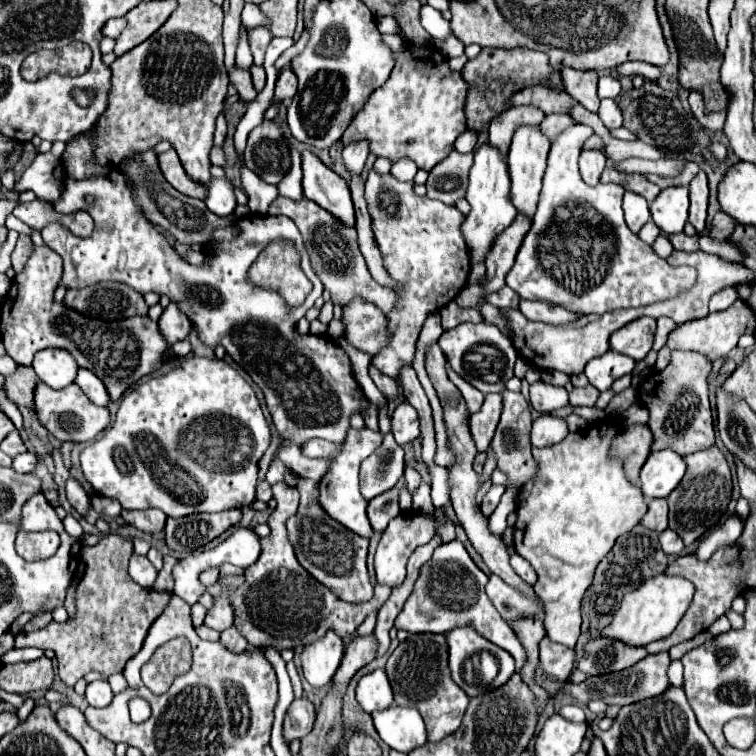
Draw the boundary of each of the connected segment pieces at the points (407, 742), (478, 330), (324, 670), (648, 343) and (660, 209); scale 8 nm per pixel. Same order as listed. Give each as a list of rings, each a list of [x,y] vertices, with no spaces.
[[[392,704],[386,710],[372,712],[372,720],[376,732],[392,750],[408,754],[426,742],[424,720],[416,708]]]
[[[488,322],[460,324],[452,330],[446,330],[440,336],[438,346],[446,354],[452,370],[484,394],[502,392],[506,388],[504,384],[514,376],[514,362],[518,358],[518,352],[512,346],[510,338],[506,338],[494,324]]]
[[[328,630],[324,638],[304,646],[304,650],[300,654],[304,678],[316,688],[318,686],[328,686],[334,672],[340,666],[342,656],[344,656],[342,638],[336,632]]]
[[[654,318],[632,320],[630,324],[626,324],[626,328],[620,328],[610,336],[610,348],[634,360],[642,360],[652,348],[654,330],[656,330]]]
[[[670,186],[650,204],[652,220],[664,234],[682,232],[688,220],[688,186]]]

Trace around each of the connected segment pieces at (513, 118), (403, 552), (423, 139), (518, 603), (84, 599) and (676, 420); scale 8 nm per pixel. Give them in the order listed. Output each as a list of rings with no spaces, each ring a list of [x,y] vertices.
[[[512,106],[490,122],[490,146],[498,148],[506,158],[512,136],[520,126],[538,126],[544,120],[544,112],[536,106]]]
[[[406,512],[398,518],[394,518],[388,528],[384,530],[380,542],[378,542],[378,548],[376,548],[376,556],[374,556],[374,570],[376,570],[376,582],[378,584],[386,584],[390,588],[402,584],[402,580],[406,578],[406,562],[410,558],[410,554],[426,544],[430,540],[430,536],[434,536],[434,532],[438,530],[440,526],[440,520],[426,520],[424,516],[416,514],[416,512]]]
[[[400,30],[402,52],[394,52],[394,68],[386,84],[382,84],[358,112],[352,124],[342,134],[342,144],[368,140],[370,154],[378,158],[400,160],[410,158],[422,170],[432,170],[452,150],[456,138],[466,130],[464,106],[470,84],[448,66],[446,56],[430,46],[418,46],[406,40]]]
[[[490,574],[486,594],[506,622],[512,622],[520,616],[544,616],[544,608],[538,598],[522,596],[516,588],[510,588],[502,578],[494,574]]]
[[[108,534],[94,546],[82,546],[86,574],[78,584],[76,618],[64,624],[50,622],[46,630],[20,632],[16,636],[16,648],[36,646],[54,650],[60,662],[60,678],[70,688],[92,670],[108,676],[122,672],[124,664],[140,652],[148,628],[162,614],[170,598],[168,592],[142,588],[128,576],[128,556],[132,556],[132,552],[132,542],[120,534]]]
[[[672,352],[670,364],[662,372],[652,372],[638,386],[638,400],[648,408],[654,442],[652,450],[670,448],[680,456],[714,446],[714,424],[708,400],[708,376],[712,364],[698,352]]]

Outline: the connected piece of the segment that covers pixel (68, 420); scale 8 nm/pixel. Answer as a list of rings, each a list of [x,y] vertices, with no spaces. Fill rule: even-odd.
[[[38,382],[34,388],[34,412],[40,424],[60,442],[90,442],[110,424],[108,408],[94,406],[78,384],[70,384],[64,390],[52,390],[44,382]]]

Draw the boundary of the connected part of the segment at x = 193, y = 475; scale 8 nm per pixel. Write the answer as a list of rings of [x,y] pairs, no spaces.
[[[196,356],[196,358],[184,360],[180,366],[176,366],[168,374],[140,384],[136,390],[132,390],[128,396],[124,396],[124,400],[118,408],[118,414],[116,414],[116,422],[112,424],[112,428],[108,428],[104,432],[104,436],[100,440],[88,444],[80,452],[80,464],[82,464],[82,472],[84,472],[86,480],[92,484],[92,488],[100,496],[118,500],[124,510],[158,508],[170,518],[182,518],[182,516],[188,516],[194,512],[222,512],[222,510],[236,508],[238,504],[250,504],[254,500],[254,488],[256,488],[256,480],[258,480],[258,460],[262,458],[268,444],[270,444],[270,426],[262,414],[260,402],[258,402],[252,386],[226,360],[208,360],[208,358]]]

